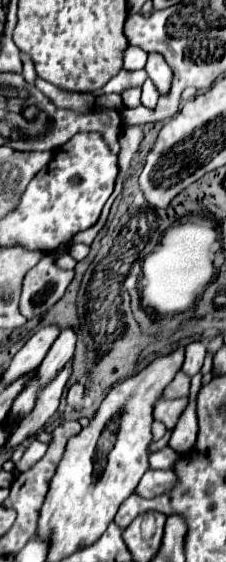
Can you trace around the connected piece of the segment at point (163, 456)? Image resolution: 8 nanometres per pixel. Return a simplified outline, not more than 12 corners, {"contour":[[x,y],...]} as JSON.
{"contour":[[169,447],[149,455],[149,468],[171,469],[179,453]]}

